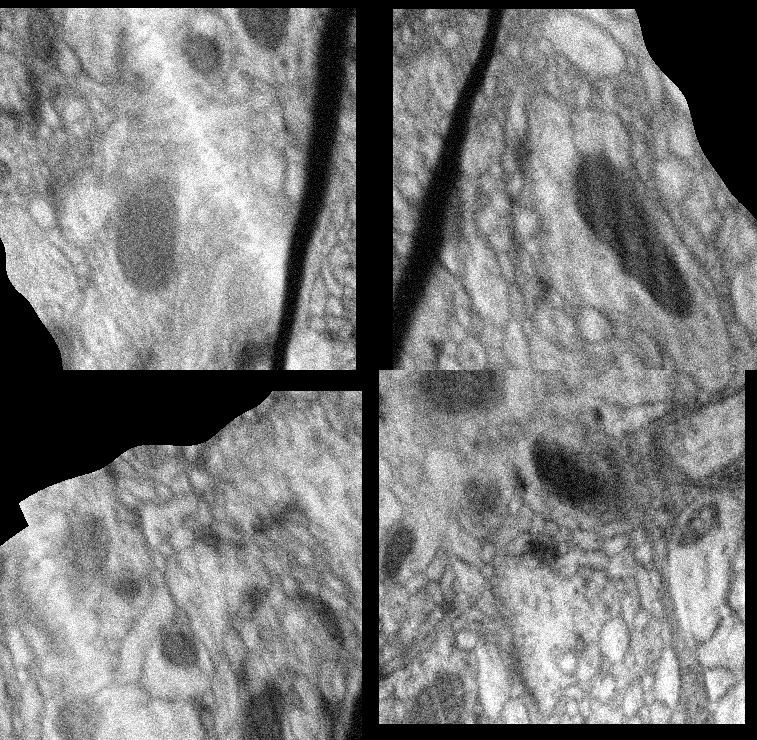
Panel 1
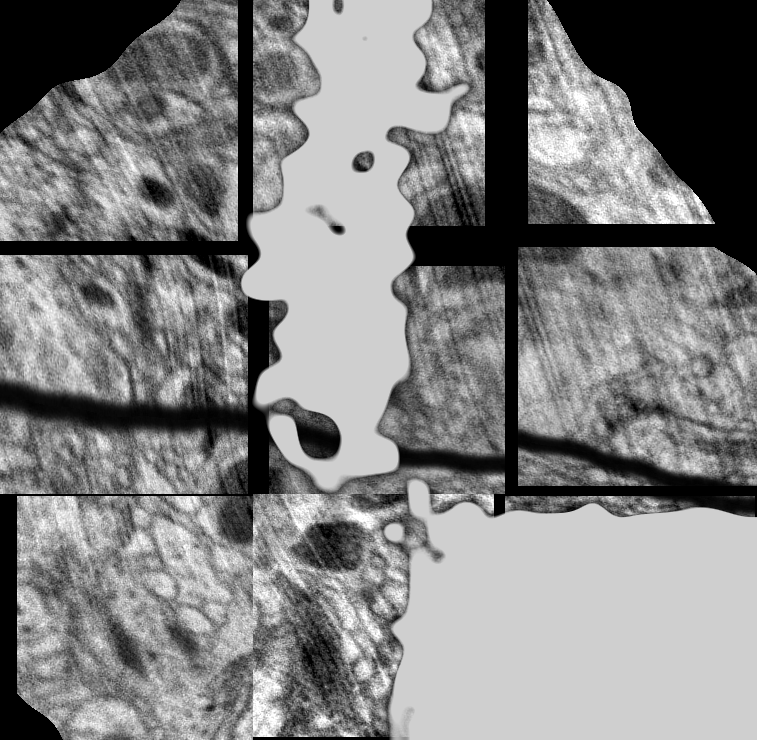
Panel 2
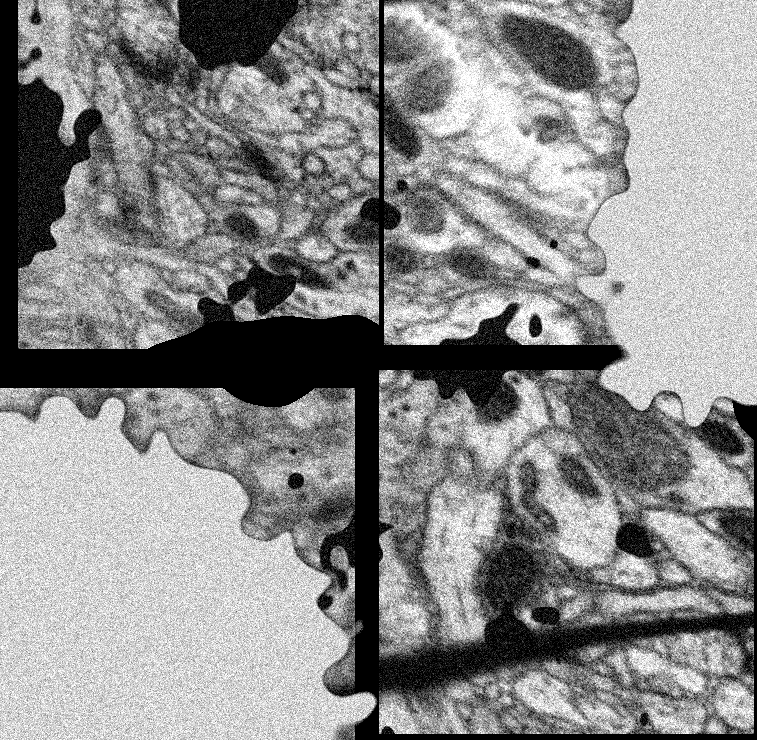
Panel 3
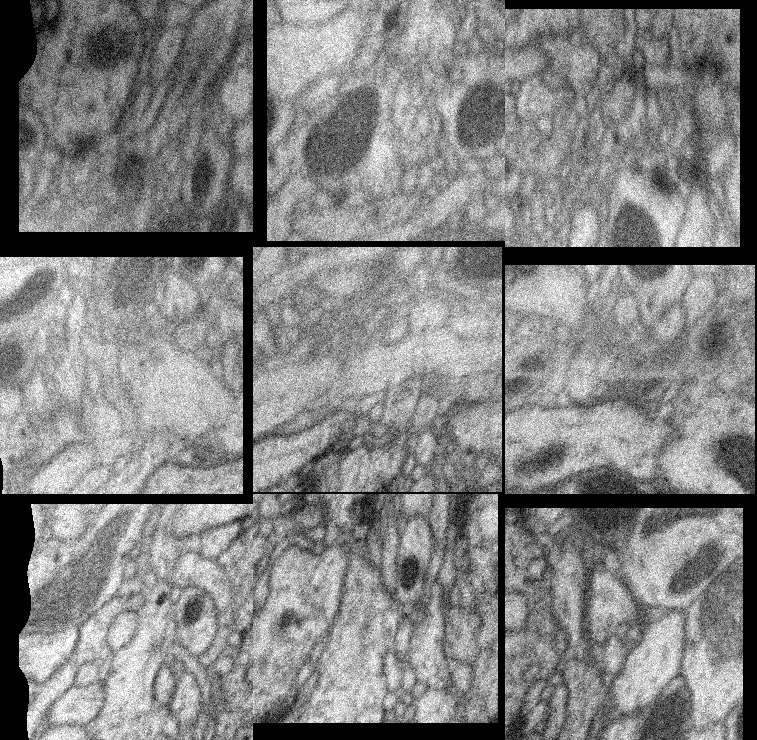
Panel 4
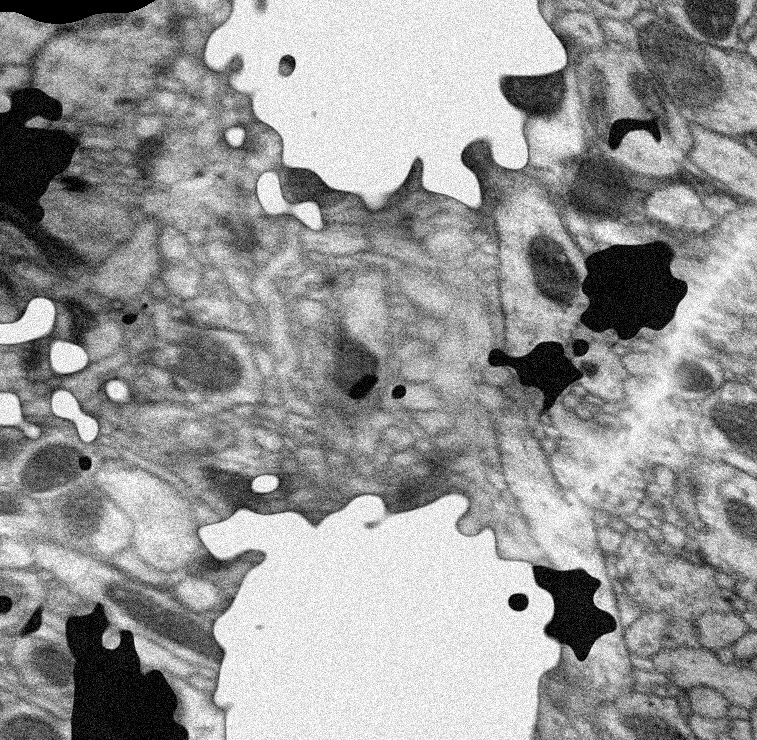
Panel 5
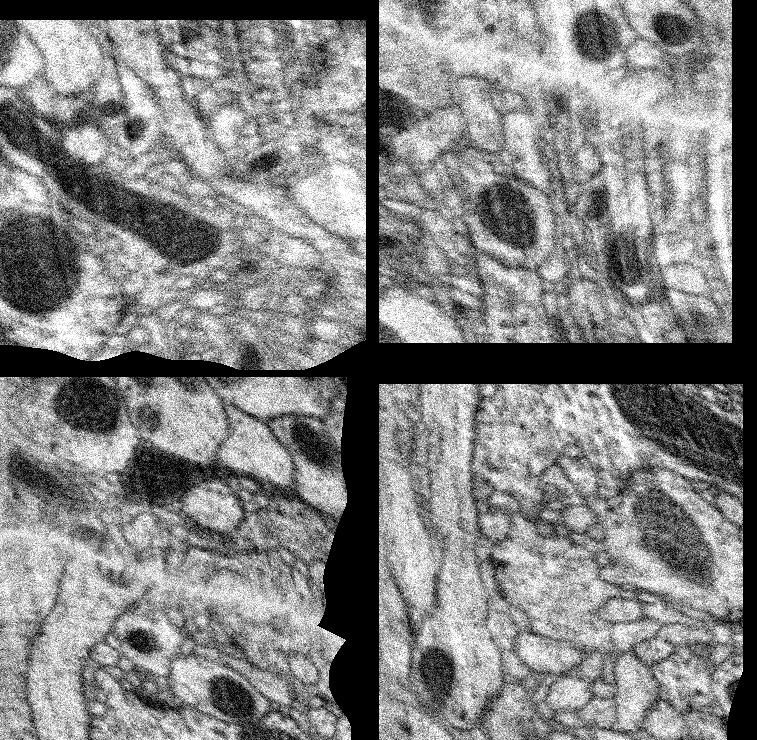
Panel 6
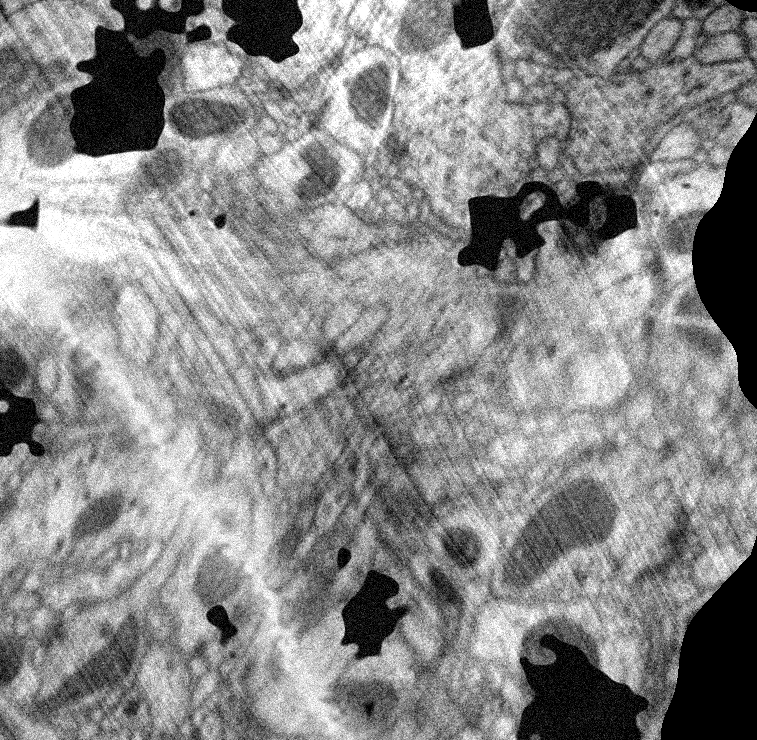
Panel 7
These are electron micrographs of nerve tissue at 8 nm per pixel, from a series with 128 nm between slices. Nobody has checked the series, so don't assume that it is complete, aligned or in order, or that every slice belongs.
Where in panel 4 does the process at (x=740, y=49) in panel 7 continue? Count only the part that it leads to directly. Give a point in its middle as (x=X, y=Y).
(x=77, y=707)

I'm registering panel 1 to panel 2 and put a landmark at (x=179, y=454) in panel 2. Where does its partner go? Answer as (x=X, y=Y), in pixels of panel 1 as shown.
(x=443, y=314)

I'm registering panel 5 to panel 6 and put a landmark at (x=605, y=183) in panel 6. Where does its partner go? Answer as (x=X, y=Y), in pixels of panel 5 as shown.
(x=317, y=318)

